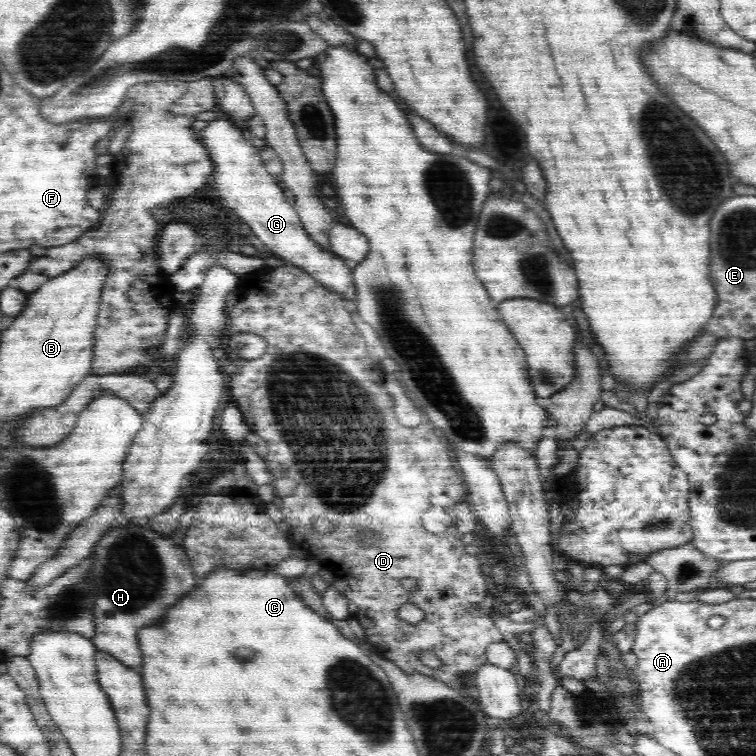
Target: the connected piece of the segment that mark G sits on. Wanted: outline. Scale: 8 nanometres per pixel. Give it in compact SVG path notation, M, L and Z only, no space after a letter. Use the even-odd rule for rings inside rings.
M216 118L208 121L206 128L198 133L198 138L213 160L213 175L220 203L234 210L234 214L248 224L268 252L303 268L324 287L356 302L353 270L344 264L344 259L322 247L305 231L297 209L284 196L283 188L275 181L275 175L267 171L260 150L252 145L244 127L229 119Z

